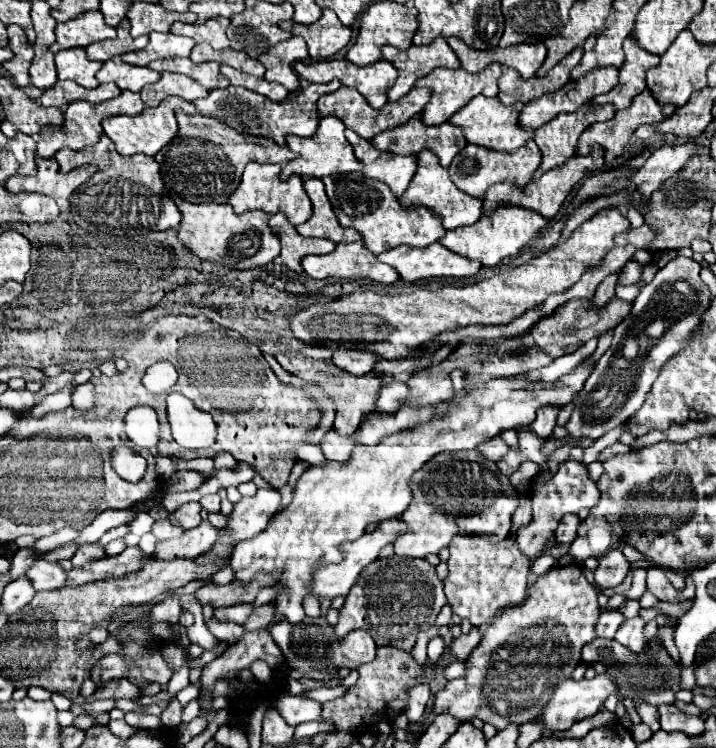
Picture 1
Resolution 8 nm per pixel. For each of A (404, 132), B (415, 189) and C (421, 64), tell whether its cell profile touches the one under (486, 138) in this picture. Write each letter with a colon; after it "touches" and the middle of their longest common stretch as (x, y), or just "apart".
A: touches (460, 129)
B: apart
C: apart

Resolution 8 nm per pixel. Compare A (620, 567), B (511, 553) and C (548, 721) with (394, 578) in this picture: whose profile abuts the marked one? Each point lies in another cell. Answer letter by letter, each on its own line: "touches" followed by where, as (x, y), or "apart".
A: apart
B: touches (444, 592)
C: apart

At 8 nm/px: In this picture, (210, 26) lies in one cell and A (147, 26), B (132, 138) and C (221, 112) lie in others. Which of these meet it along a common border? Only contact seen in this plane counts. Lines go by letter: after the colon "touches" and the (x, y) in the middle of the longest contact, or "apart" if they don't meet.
A: touches (181, 22)
B: apart
C: apart

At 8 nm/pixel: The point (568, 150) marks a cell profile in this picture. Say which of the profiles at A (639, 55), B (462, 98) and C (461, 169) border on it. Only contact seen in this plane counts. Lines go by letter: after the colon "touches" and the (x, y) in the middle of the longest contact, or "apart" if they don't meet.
A: touches (606, 104)
B: apart
C: touches (541, 156)

